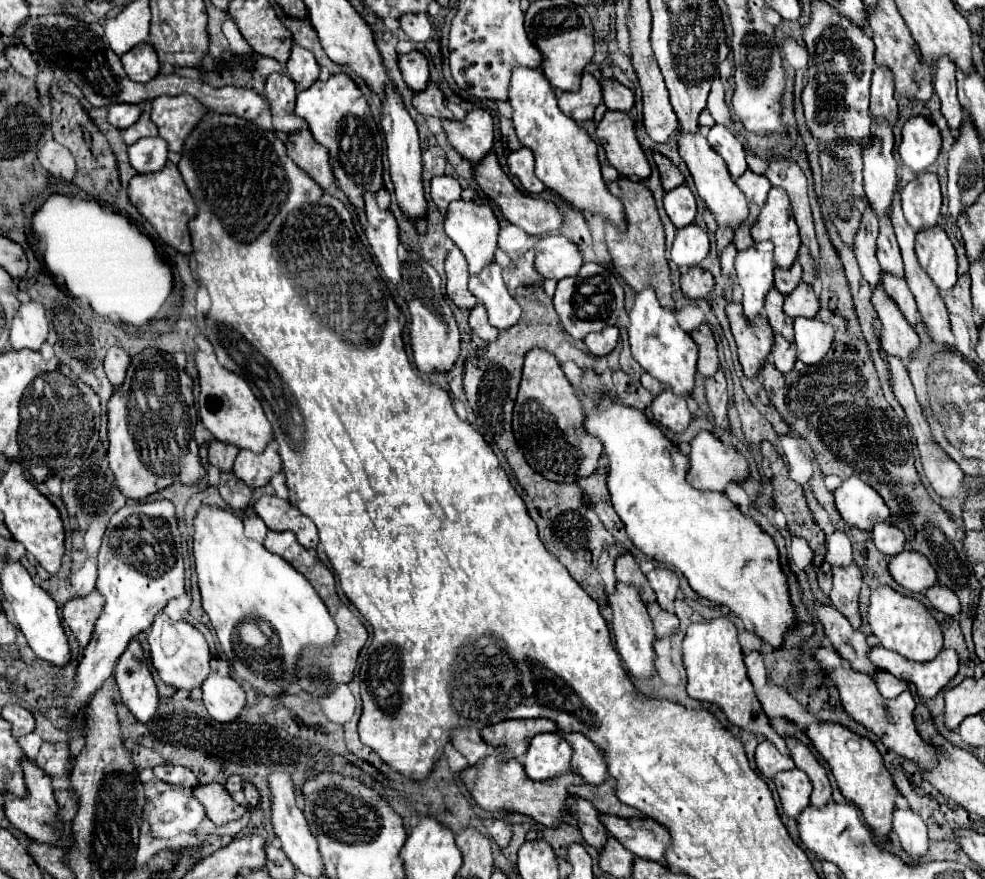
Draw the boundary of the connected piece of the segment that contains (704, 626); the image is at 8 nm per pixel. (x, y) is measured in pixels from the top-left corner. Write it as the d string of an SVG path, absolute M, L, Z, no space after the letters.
M714 618L710 622L692 624L684 636L682 652L684 652L682 662L686 668L686 690L692 698L706 700L720 706L732 724L756 734L758 738L774 742L780 748L780 752L790 756L786 750L784 738L776 734L776 730L770 726L768 716L764 714L756 698L752 682L748 680L748 674L746 674L744 654L738 644L736 626L728 618Z

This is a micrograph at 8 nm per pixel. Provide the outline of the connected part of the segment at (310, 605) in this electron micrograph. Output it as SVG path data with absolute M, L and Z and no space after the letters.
M200 506L194 516L192 548L202 606L210 618L212 628L216 630L228 662L232 662L234 674L238 678L244 678L258 692L264 692L268 696L280 694L284 684L294 682L300 650L308 646L330 644L336 636L336 624L328 614L324 602L318 598L312 584L284 558L268 552L260 542L248 540L244 536L242 520L230 510L224 510L220 506Z

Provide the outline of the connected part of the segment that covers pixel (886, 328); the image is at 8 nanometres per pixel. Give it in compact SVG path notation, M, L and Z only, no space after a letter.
M878 284L878 288L872 290L872 306L882 324L880 328L882 350L886 354L908 360L910 354L918 348L918 334L914 332L914 328L910 328L910 324L906 324L906 318L902 318L902 312L898 312L894 300L886 296L882 284Z

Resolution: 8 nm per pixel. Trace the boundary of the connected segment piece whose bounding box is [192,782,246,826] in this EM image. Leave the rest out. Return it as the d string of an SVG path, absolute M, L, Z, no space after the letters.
M212 782L212 784L206 784L206 786L196 786L192 790L192 794L204 806L206 816L218 826L222 826L230 820L236 820L246 812L244 806L240 806L232 800L232 796L224 788L224 784Z

